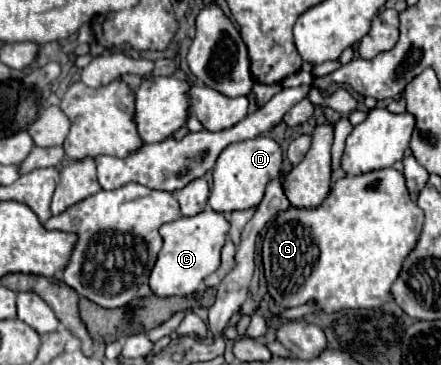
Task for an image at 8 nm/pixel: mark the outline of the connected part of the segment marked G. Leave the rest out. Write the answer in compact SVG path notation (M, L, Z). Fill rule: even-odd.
M378 169L356 177L342 177L320 207L282 211L274 221L274 229L266 231L262 263L268 295L280 307L298 307L316 301L318 309L326 313L334 313L336 309L380 307L392 299L392 283L400 275L404 257L414 249L422 223L424 213L416 203L412 203L400 171Z

